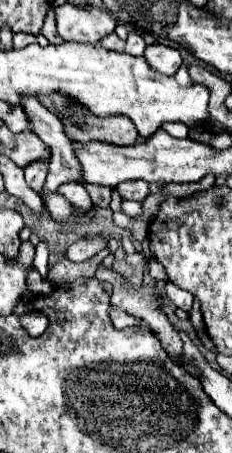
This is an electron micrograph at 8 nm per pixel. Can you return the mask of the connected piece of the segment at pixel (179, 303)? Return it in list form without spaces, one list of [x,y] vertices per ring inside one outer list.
[[[167,283],[167,297],[173,301],[175,307],[179,307],[179,309],[183,309],[183,311],[189,313],[191,303],[193,303],[193,295],[189,291],[181,291],[173,283]]]

